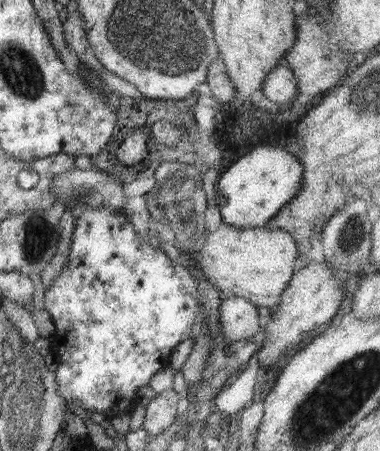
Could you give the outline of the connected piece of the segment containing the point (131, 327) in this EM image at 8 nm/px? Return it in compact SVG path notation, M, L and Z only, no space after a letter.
M109 207L89 208L89 210L81 213L81 216L76 219L67 264L61 270L61 274L55 278L55 282L45 289L45 296L43 297L44 309L49 312L55 326L52 336L47 341L49 342L48 349L53 349L55 355L59 357L59 364L57 371L55 371L55 380L57 380L57 390L59 390L63 400L73 402L75 405L81 406L91 413L102 413L108 418L117 415L121 411L130 412L132 410L132 407L138 401L137 392L139 388L147 385L161 368L167 366L166 362L169 355L172 354L179 343L189 339L195 318L199 317L199 313L197 313L197 299L195 299L194 294L191 292L190 285L185 277L176 274L175 269L175 264L165 254L165 250L161 249L158 245L151 245L150 241L145 242L137 234L135 227L129 222L127 214L124 213L123 209Z

